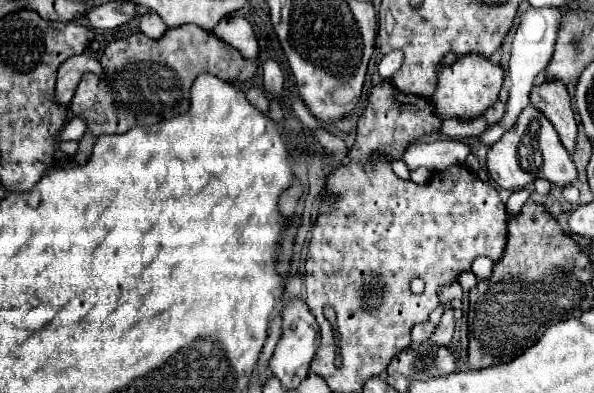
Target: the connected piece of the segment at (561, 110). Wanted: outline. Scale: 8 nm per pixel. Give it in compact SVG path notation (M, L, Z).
M543 82L533 86L531 104L539 108L555 126L563 146L573 154L577 150L577 122L571 110L571 98L565 84L561 82Z

